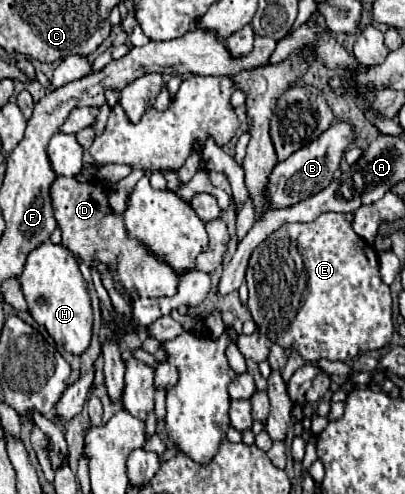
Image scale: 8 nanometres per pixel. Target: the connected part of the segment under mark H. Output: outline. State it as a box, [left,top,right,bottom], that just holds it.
[17,240,93,354]

